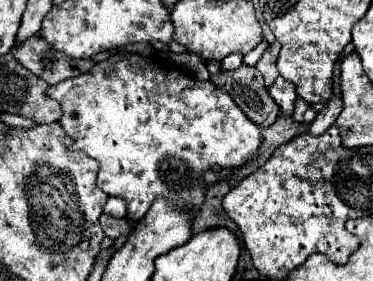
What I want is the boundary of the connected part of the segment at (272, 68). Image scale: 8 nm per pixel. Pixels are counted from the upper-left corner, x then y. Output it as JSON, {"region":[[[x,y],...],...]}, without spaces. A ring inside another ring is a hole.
{"region":[[[275,41],[275,43],[271,43],[267,47],[267,51],[261,55],[261,59],[255,65],[261,71],[263,79],[265,79],[265,87],[271,87],[273,81],[277,79],[277,75],[279,75],[279,71],[277,71],[277,55],[279,55],[279,43]]]}

